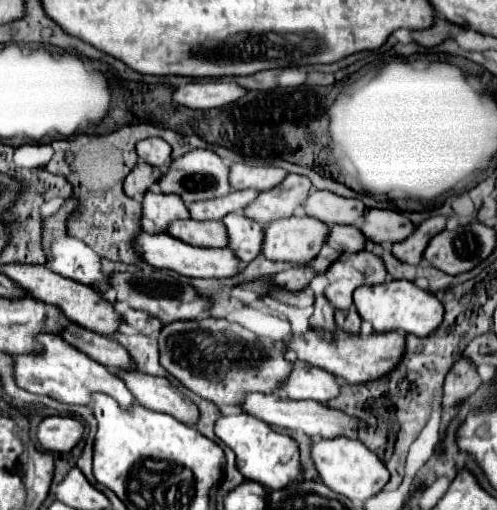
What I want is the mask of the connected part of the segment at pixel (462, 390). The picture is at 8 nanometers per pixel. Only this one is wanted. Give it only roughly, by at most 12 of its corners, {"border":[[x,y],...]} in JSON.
{"border":[[461,357],[445,377],[443,425],[453,405],[481,385],[471,359]]}

